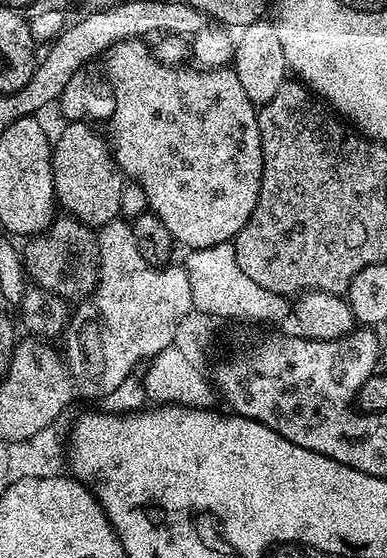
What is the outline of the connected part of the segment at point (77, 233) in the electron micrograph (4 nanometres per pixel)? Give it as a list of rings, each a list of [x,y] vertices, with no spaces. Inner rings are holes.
[[[55,218],[45,232],[29,237],[25,244],[24,265],[29,279],[37,287],[67,302],[93,293],[98,285],[98,242],[91,225],[81,224],[73,218]]]

